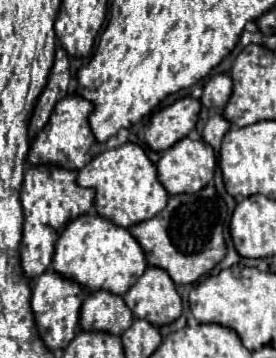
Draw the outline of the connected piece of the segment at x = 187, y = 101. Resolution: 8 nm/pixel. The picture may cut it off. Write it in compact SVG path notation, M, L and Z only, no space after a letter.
M191 97L179 99L173 105L159 109L145 127L147 147L155 153L163 153L177 141L185 139L189 131L195 127L199 111L201 103Z

